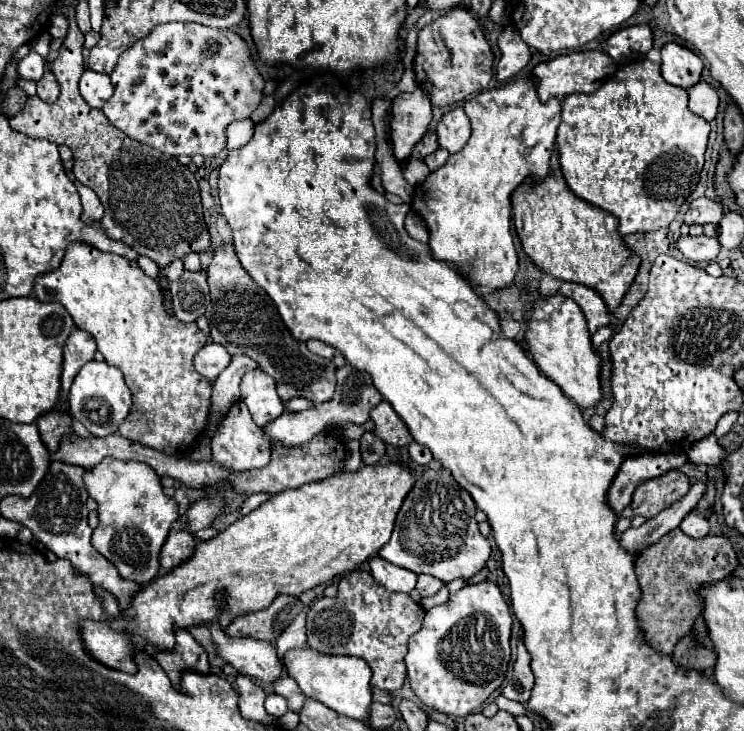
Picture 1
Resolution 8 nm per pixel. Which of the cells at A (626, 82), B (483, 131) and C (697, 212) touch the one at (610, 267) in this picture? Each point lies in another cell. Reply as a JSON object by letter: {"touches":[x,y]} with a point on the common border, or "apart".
{"A":{"touches":[582,198]},"B":{"touches":[548,171]},"C":"apart"}

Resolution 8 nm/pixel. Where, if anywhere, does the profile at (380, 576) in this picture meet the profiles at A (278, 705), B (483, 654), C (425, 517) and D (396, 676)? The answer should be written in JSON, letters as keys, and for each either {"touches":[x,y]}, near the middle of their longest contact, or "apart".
{"A":"apart","B":"apart","C":{"touches":[398,565]},"D":{"touches":[384,586]}}

